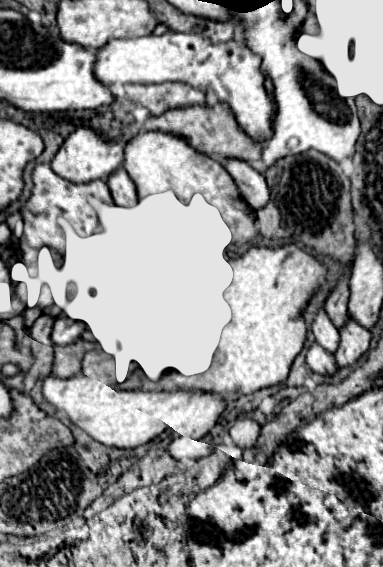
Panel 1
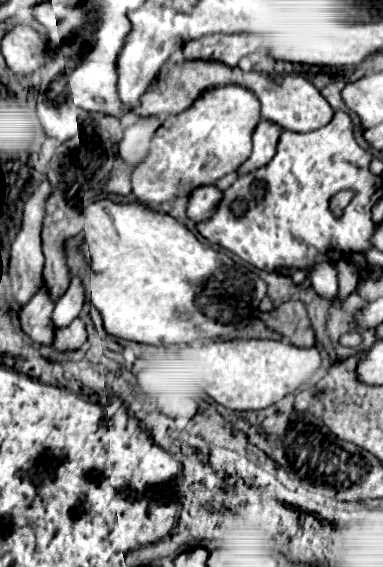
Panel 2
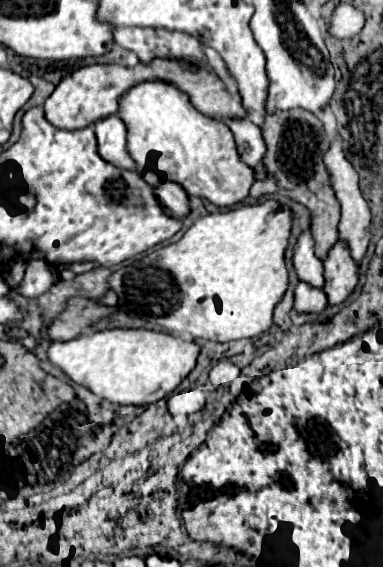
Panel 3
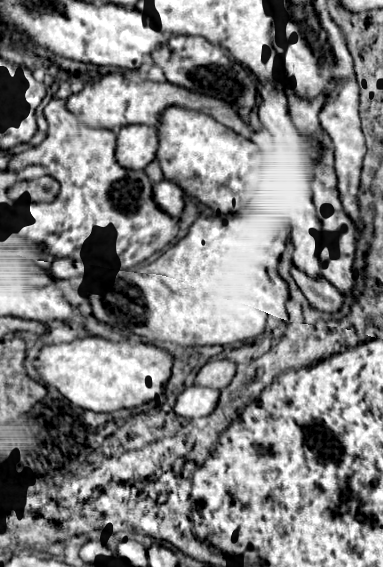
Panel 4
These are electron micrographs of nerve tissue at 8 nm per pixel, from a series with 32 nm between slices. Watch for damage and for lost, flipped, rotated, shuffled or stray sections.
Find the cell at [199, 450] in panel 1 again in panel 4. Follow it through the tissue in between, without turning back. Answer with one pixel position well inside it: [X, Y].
[195, 402]

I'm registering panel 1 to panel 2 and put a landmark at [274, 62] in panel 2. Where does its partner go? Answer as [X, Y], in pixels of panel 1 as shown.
[111, 111]

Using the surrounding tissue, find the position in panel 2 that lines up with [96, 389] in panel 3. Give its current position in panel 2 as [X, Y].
[280, 396]

